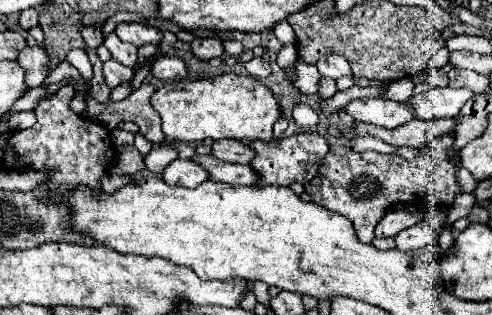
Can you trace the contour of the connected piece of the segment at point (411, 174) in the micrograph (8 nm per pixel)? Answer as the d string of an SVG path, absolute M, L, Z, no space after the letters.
M453 138L435 140L415 160L401 160L379 152L353 152L349 146L331 146L315 180L305 184L305 192L311 194L311 202L347 216L355 226L357 238L369 244L377 222L395 204L421 204L423 200L443 208L453 204L455 196L461 194L461 184L457 182L457 168L445 156L451 144Z

